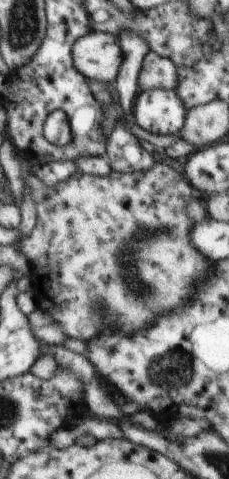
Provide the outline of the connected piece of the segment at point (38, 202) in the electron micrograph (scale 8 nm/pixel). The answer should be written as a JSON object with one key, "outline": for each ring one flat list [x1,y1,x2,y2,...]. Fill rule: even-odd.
{"outline":[[155,162,149,170,135,171,129,174,112,170,107,176,102,177,77,171,66,181,61,181,51,186,47,186,47,183,44,183,34,172,31,172,26,176,26,182,35,203,36,225,31,231,30,237,26,241,21,240,19,252,27,255,32,264,29,276,31,284,34,285,33,293,36,308,40,311,44,308,47,314,50,314,50,317,58,325,61,325,63,332,71,339,79,339,83,342,87,342,90,338,96,340,96,336,100,335,105,325,109,325,113,329,119,329,126,336,141,329,145,330,158,314,168,313,180,307,192,295,191,292,194,291,198,278,213,264,190,241,190,232,194,222,187,215,185,207,192,200,194,190,184,179,184,176,167,165,167,163]]}

